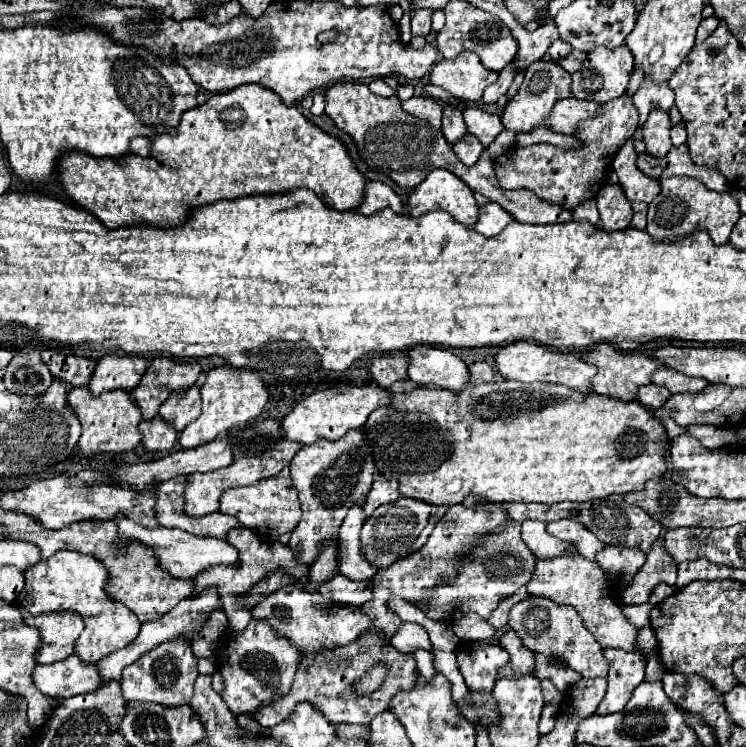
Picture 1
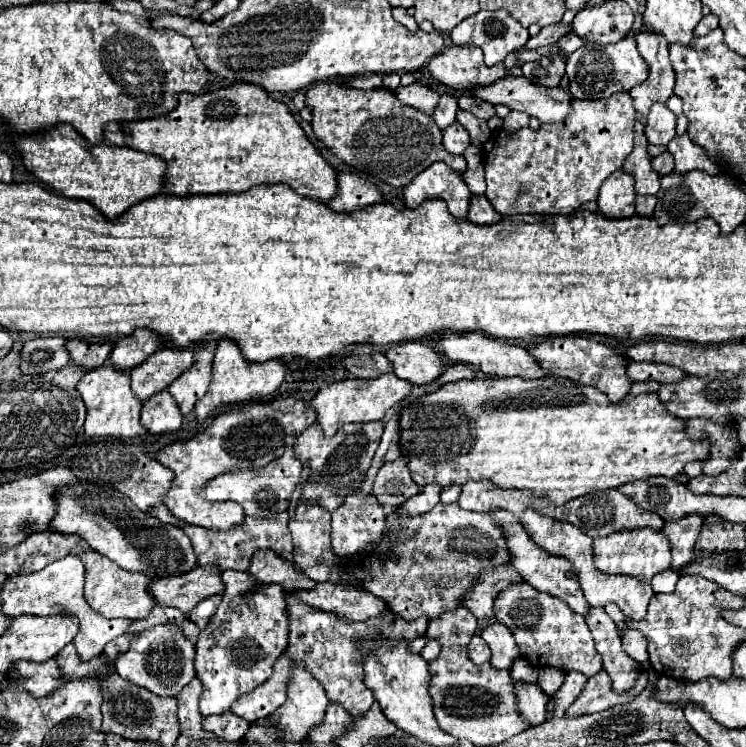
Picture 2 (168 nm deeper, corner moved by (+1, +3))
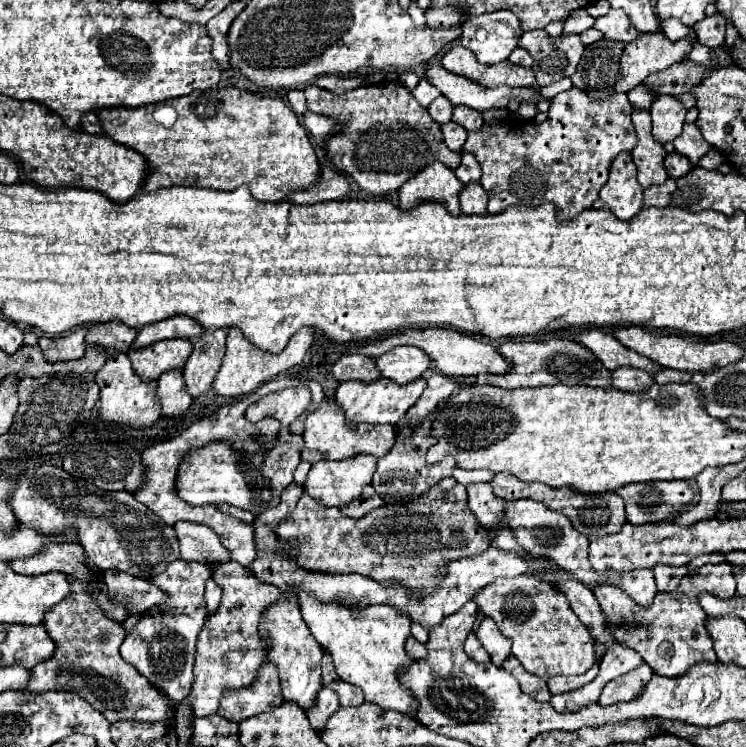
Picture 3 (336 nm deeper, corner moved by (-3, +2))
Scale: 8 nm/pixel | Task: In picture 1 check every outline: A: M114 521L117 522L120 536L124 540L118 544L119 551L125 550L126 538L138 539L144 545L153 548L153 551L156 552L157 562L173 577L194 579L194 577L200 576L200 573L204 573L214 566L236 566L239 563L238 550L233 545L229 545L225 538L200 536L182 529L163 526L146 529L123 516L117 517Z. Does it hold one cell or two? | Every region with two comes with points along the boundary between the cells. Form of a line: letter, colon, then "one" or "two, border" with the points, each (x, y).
A: one

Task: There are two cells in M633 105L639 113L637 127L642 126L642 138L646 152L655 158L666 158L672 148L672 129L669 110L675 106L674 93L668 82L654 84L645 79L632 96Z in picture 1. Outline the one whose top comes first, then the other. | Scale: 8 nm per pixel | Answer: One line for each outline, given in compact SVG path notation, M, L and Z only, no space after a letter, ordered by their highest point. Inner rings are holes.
M648 79L642 81L637 92L632 96L632 100L639 113L638 120L641 121L641 123L637 123L637 127L644 125L649 112L653 109L668 112L675 106L674 93L668 82L654 84L654 81Z
M653 109L642 128L646 152L655 158L666 158L672 148L670 136L672 126L668 112Z

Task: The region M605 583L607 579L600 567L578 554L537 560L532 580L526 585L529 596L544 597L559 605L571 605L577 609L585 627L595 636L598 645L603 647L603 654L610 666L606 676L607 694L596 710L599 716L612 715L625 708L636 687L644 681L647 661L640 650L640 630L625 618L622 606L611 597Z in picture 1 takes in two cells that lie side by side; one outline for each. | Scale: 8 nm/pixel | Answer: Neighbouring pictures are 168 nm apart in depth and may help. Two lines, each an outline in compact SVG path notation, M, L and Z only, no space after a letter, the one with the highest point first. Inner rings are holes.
M578 554L537 560L532 580L526 587L529 596L544 597L559 605L571 605L577 609L579 616L583 618L583 624L595 636L601 647L640 652L640 630L625 618L622 606L611 597L605 583L607 579L600 567L594 561L589 561Z
M603 648L605 658L609 660L607 694L604 695L596 714L612 715L625 708L636 687L644 681L647 658L643 651L626 652L622 649Z

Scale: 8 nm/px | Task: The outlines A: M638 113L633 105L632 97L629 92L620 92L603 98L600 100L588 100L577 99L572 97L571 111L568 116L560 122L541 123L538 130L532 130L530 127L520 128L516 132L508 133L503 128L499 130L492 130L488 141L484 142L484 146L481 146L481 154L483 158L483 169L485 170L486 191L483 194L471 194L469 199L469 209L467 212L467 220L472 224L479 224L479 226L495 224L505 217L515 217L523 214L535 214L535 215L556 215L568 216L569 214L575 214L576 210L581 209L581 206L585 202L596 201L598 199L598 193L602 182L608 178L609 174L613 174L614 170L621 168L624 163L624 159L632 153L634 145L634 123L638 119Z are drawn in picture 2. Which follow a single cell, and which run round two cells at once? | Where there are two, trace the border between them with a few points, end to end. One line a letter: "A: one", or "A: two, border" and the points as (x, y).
A: two, border (485, 193), (484, 195), (491, 203), (492, 208), (501, 216)

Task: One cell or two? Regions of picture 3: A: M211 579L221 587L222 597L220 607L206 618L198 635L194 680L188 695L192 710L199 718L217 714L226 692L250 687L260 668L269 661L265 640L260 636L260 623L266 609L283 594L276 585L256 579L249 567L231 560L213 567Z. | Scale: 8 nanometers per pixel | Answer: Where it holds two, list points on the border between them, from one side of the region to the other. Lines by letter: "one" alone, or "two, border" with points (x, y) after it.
A: one

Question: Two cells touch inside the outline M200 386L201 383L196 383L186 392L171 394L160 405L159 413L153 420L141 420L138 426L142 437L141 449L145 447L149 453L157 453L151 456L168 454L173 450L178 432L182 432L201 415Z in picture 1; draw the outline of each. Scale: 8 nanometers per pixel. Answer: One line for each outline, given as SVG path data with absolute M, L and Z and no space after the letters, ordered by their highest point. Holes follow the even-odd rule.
M201 383L188 389L186 392L171 394L160 405L159 417L166 425L171 425L177 432L182 432L189 423L199 418L202 412L202 399L200 396Z
M159 414L153 420L141 420L138 426L139 434L142 437L141 449L149 453L157 453L151 456L159 456L170 453L177 441L178 432L171 425L166 425Z

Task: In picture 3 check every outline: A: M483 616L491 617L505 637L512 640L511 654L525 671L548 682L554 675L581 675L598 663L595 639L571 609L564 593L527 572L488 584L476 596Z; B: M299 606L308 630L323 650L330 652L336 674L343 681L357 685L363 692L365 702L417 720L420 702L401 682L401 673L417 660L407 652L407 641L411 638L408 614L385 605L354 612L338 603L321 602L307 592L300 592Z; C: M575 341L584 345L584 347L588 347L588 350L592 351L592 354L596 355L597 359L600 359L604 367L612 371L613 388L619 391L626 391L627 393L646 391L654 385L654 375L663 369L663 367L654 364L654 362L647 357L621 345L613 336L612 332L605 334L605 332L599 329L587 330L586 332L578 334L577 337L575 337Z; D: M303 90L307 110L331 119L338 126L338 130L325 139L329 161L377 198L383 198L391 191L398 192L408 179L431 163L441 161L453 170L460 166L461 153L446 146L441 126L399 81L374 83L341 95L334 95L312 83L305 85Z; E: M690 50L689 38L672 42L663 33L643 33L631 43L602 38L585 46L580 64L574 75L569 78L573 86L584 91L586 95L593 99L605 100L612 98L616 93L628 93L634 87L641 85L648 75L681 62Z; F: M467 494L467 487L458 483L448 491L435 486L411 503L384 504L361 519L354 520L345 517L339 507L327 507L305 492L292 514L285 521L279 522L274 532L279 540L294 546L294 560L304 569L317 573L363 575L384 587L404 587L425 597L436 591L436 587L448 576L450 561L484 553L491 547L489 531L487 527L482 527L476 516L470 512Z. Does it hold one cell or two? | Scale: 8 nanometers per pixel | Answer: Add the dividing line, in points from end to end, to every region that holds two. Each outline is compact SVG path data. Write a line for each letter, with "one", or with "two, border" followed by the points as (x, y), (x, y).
A: one
B: one
C: two, border (612, 371), (619, 366), (631, 366), (645, 370), (653, 376)
D: one
E: one
F: one

